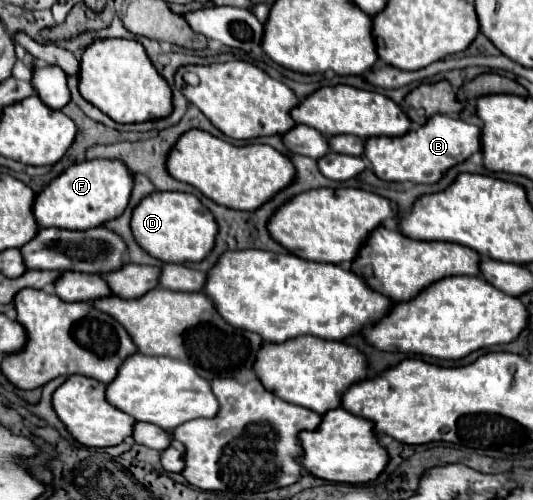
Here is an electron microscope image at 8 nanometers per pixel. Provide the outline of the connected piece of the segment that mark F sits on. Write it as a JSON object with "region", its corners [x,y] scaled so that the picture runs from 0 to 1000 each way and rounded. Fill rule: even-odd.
{"region":[[[158,320],[150,328],[128,332],[109,356],[101,356],[60,408],[60,428],[68,448],[131,456],[131,460],[161,460],[195,448],[225,432],[244,400],[248,384],[248,348],[221,320]]]}

